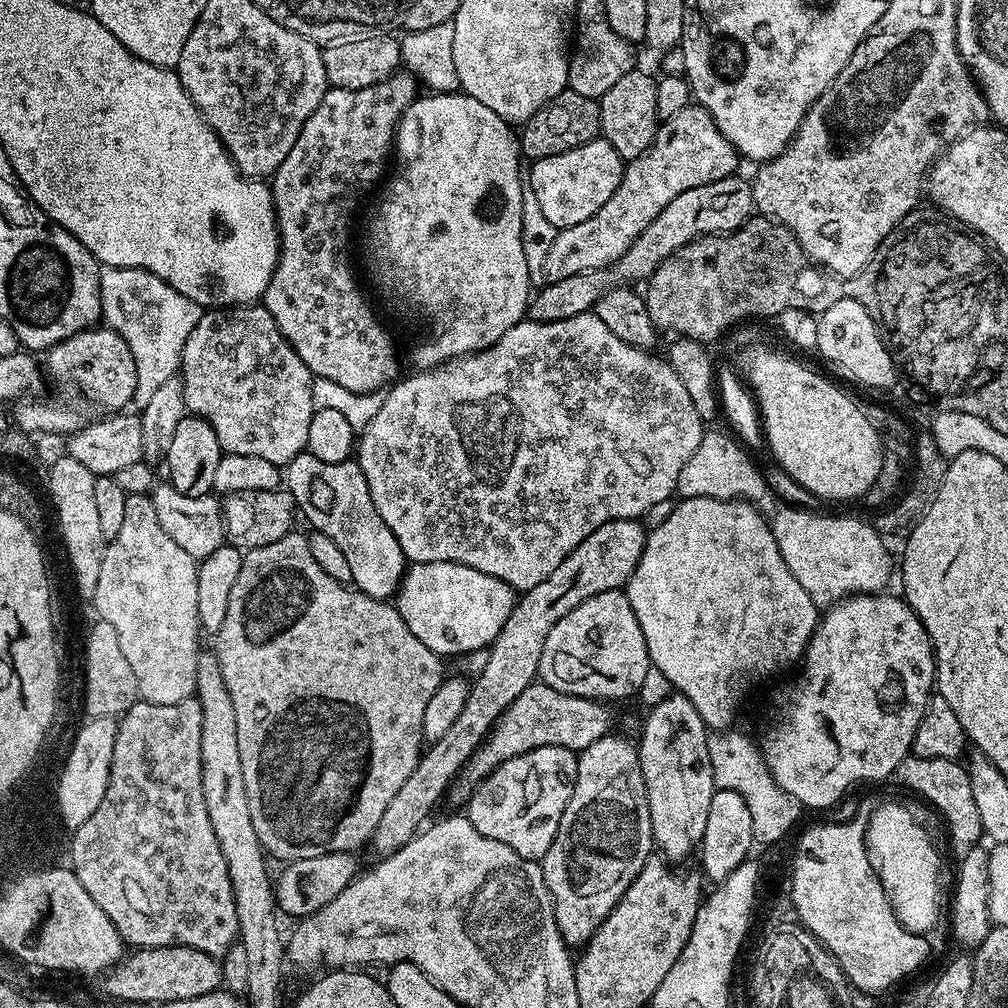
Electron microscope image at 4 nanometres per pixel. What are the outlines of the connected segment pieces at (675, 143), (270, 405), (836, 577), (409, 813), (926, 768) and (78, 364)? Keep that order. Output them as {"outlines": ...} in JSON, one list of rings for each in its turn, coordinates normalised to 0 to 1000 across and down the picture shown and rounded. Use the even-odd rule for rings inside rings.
{"outlines":[[[[684,101],[677,109],[673,109],[673,113],[669,113],[669,117],[656,122],[651,129],[651,139],[636,155],[620,162],[613,188],[605,192],[601,204],[597,204],[593,212],[581,216],[581,220],[573,220],[573,224],[555,227],[552,237],[547,241],[546,250],[542,253],[539,277],[566,276],[568,272],[605,264],[617,256],[621,248],[625,248],[629,236],[633,236],[633,232],[637,232],[637,228],[641,228],[641,224],[645,224],[645,220],[649,220],[649,216],[653,216],[653,212],[657,212],[657,208],[661,208],[661,204],[665,204],[673,192],[688,188],[688,185],[700,185],[727,174],[731,170],[730,159],[732,160],[730,147],[712,129],[706,114],[693,103]]],[[[235,304],[203,309],[196,323],[188,327],[188,335],[185,335],[177,372],[183,379],[186,408],[212,423],[219,449],[252,450],[256,454],[264,454],[264,458],[284,462],[296,449],[305,445],[308,415],[312,408],[312,374],[304,359],[296,355],[280,327],[276,327],[268,308],[260,304]]],[[[771,503],[770,511],[765,513],[768,538],[772,538],[772,546],[776,546],[776,558],[784,562],[784,569],[792,573],[796,585],[804,589],[804,593],[812,601],[824,601],[838,591],[850,589],[873,589],[878,586],[881,574],[887,571],[887,556],[881,549],[878,533],[869,527],[864,519],[848,516],[845,512],[813,512],[810,508],[801,508],[798,504]]],[[[634,515],[601,518],[597,522],[593,522],[593,526],[589,526],[589,530],[582,532],[564,552],[558,554],[558,558],[554,558],[554,562],[550,562],[550,565],[546,565],[546,569],[542,569],[542,573],[538,573],[538,577],[534,577],[534,581],[523,584],[513,594],[512,599],[506,605],[506,613],[502,613],[498,625],[494,625],[494,633],[490,633],[490,637],[483,644],[482,661],[478,661],[478,665],[471,668],[470,674],[467,676],[468,684],[462,692],[462,700],[458,700],[458,705],[442,724],[442,728],[438,728],[438,732],[435,732],[435,736],[425,738],[418,745],[415,760],[411,760],[411,768],[407,768],[407,772],[403,772],[403,777],[395,783],[395,788],[391,788],[387,800],[383,800],[383,804],[379,807],[379,815],[375,815],[367,834],[367,841],[374,845],[374,850],[380,851],[399,843],[399,839],[403,839],[412,829],[417,828],[419,822],[426,816],[425,809],[428,808],[439,788],[441,790],[447,783],[450,775],[459,766],[460,759],[464,757],[465,752],[476,743],[480,733],[492,718],[492,713],[504,703],[506,696],[510,696],[510,692],[514,692],[514,688],[518,688],[518,685],[533,678],[538,657],[538,644],[542,642],[542,629],[546,629],[546,625],[550,625],[550,621],[554,617],[558,617],[558,613],[562,613],[562,609],[565,609],[565,605],[569,605],[577,597],[581,597],[581,593],[589,593],[589,589],[597,589],[601,585],[618,584],[637,554],[640,535],[641,525]]],[[[901,749],[893,757],[891,771],[905,786],[910,786],[917,794],[922,794],[937,809],[940,821],[944,824],[944,833],[959,843],[973,836],[976,824],[970,812],[970,803],[966,801],[966,788],[962,784],[962,772],[959,761],[952,754],[938,752],[911,752]]],[[[92,323],[86,325],[83,329],[75,329],[69,335],[65,335],[62,339],[58,339],[53,345],[47,346],[46,353],[48,353],[48,369],[46,365],[46,373],[49,378],[52,377],[57,381],[59,389],[49,395],[49,397],[40,397],[44,395],[28,395],[23,399],[17,400],[16,413],[14,409],[14,421],[17,426],[27,431],[31,431],[33,434],[39,435],[38,433],[62,433],[62,435],[68,435],[74,432],[75,429],[81,427],[86,421],[91,421],[100,415],[106,414],[108,411],[118,410],[120,407],[126,406],[131,401],[131,396],[135,390],[135,384],[137,383],[137,367],[133,363],[133,351],[129,351],[129,343],[125,343],[125,339],[121,334],[106,323]]]]}

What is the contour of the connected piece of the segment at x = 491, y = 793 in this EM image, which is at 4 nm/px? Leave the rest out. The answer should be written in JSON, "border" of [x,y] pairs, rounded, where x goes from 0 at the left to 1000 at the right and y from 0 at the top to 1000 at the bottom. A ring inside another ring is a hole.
{"border":[[[538,740],[498,756],[498,760],[480,771],[464,791],[464,814],[474,827],[482,827],[482,831],[506,839],[510,847],[539,854],[546,835],[550,835],[550,827],[554,827],[554,815],[558,815],[562,796],[565,796],[571,775],[571,751],[572,747],[558,740]]]}

